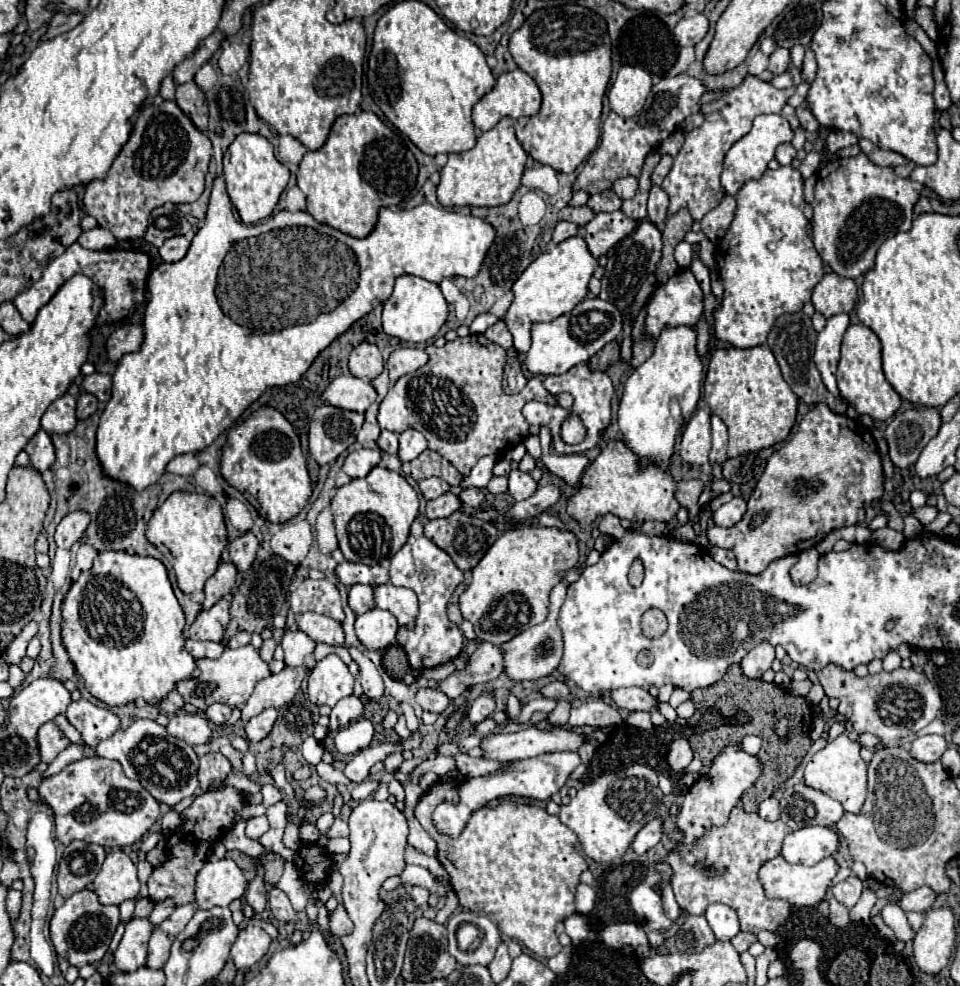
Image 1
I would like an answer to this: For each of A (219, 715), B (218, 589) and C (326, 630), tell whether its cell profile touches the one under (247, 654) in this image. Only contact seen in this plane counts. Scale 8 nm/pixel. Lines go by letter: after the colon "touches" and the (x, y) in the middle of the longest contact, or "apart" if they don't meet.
A: touches (218, 702)
B: apart
C: apart

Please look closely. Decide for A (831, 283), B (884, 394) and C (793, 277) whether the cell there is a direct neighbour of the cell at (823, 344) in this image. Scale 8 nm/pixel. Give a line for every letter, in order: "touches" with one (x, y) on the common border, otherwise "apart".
A: touches (839, 313)
B: touches (839, 359)
C: apart

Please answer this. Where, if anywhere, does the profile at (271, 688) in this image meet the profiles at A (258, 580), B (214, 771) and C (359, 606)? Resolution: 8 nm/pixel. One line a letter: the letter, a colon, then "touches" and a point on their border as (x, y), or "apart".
A: apart
B: apart
C: apart

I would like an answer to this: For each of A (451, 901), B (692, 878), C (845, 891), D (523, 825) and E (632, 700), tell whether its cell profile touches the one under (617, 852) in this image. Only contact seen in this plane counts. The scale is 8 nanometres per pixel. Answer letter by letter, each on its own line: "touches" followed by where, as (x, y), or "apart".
A: apart
B: apart
C: apart
D: touches (570, 829)
E: apart

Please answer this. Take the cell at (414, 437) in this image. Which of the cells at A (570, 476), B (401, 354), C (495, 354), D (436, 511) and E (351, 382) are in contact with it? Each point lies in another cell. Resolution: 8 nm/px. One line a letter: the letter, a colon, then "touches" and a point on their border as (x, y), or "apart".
A: apart
B: apart
C: touches (418, 431)
D: apart
E: apart

